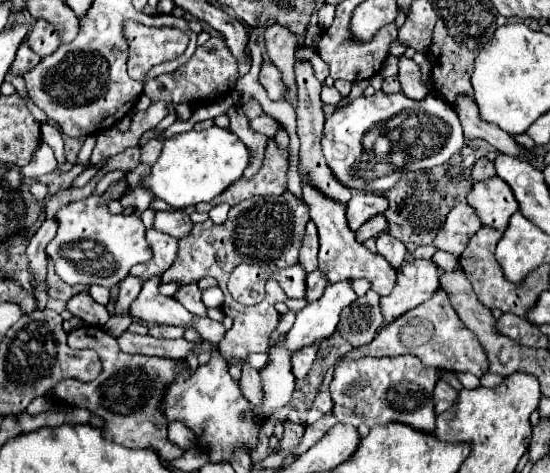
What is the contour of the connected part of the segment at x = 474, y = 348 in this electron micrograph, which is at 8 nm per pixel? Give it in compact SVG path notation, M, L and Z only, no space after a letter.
M437 290L433 298L427 300L425 304L405 312L393 324L381 328L371 344L359 350L351 350L349 354L345 354L345 358L355 360L361 356L399 356L399 354L419 356L423 364L433 364L435 368L441 368L445 372L471 372L477 378L489 372L489 360L481 342L477 340L477 336L473 336L473 332L469 332L463 326L457 312L449 304L449 296L445 296L445 292L441 290Z

